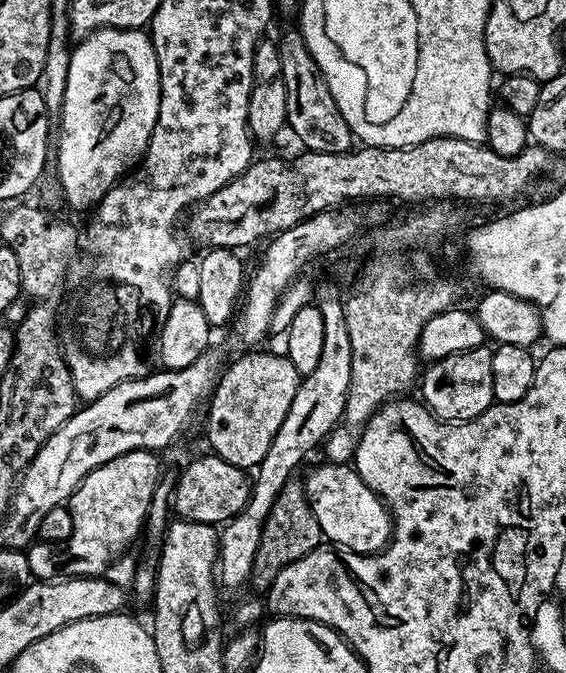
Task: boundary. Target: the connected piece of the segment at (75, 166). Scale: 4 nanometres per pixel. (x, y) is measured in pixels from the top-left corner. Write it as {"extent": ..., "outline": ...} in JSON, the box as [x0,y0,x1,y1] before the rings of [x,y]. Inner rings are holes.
{"extent":[54,28,160,212],"outline":[[[100,28],[96,32],[91,32],[88,36],[83,37],[73,47],[72,57],[70,58],[70,74],[66,78],[66,94],[64,95],[64,105],[58,117],[60,123],[60,141],[54,144],[54,164],[56,160],[56,172],[60,175],[60,188],[64,191],[64,200],[76,212],[84,212],[95,209],[107,192],[113,188],[116,183],[125,174],[131,173],[144,159],[144,151],[148,148],[148,143],[152,137],[152,131],[158,118],[160,109],[160,71],[158,62],[154,54],[154,46],[150,39],[149,33],[144,30],[134,28]]]}

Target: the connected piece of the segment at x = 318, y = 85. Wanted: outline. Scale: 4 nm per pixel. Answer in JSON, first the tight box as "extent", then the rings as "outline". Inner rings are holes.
{"extent":[278,30,354,154],"outline":[[[292,30],[284,37],[279,37],[278,43],[282,54],[282,79],[286,81],[287,127],[290,132],[292,128],[293,134],[309,152],[338,154],[349,151],[354,144],[352,130],[338,110],[338,102],[334,102],[328,80],[318,62],[314,62],[314,54],[310,54],[304,36],[298,30]]]}

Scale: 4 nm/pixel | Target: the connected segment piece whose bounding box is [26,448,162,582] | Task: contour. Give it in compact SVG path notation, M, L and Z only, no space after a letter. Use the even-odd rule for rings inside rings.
M136 448L133 452L127 452L122 454L118 458L114 458L110 462L106 462L102 466L98 466L90 474L86 474L86 478L78 487L76 491L72 493L70 499L67 501L66 508L72 511L72 528L73 532L69 534L68 541L65 544L39 544L39 542L33 543L31 547L27 549L26 555L28 557L28 571L37 581L43 582L46 580L59 580L61 578L67 578L70 576L103 576L109 570L108 567L112 564L112 559L115 556L120 556L128 548L128 543L135 538L136 535L141 535L142 529L145 527L146 521L148 519L148 507L152 501L152 495L154 490L158 486L160 477L162 475L162 469L160 469L160 460L155 451L149 450L147 448Z

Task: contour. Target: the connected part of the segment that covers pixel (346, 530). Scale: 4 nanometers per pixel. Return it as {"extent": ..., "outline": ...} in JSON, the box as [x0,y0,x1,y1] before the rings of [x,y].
{"extent":[302,462,392,554],"outline":[[[320,462],[308,477],[303,477],[302,483],[308,501],[311,502],[314,514],[318,518],[320,535],[325,541],[341,548],[348,548],[351,552],[365,554],[381,552],[388,545],[388,541],[392,539],[392,513],[388,511],[388,506],[381,500],[380,495],[370,486],[366,486],[366,482],[362,482],[355,467],[348,464]]]}

